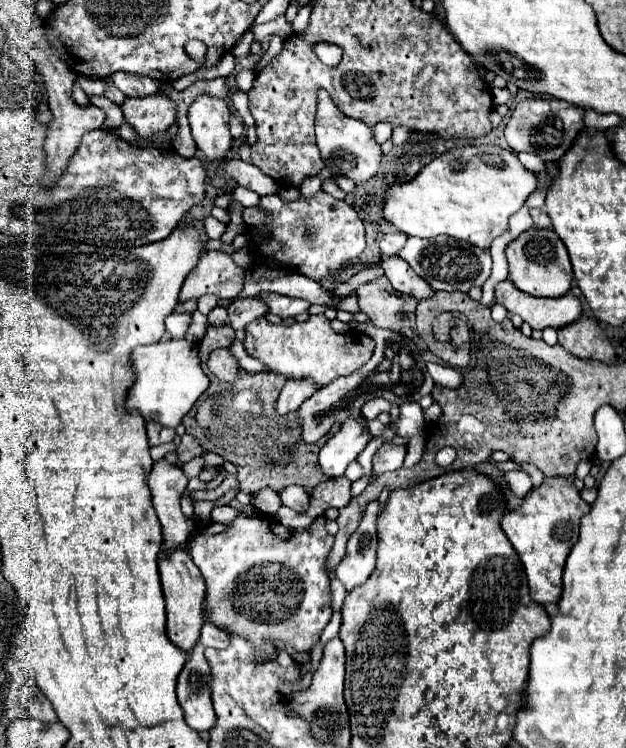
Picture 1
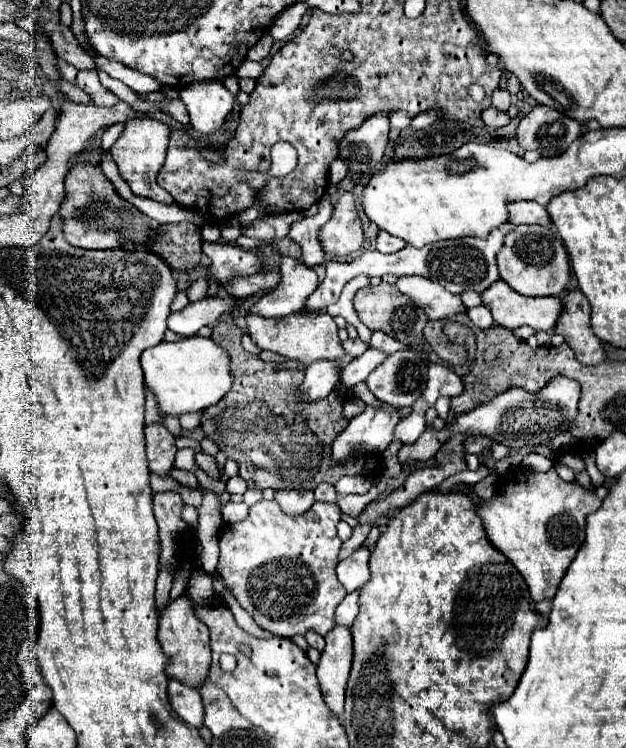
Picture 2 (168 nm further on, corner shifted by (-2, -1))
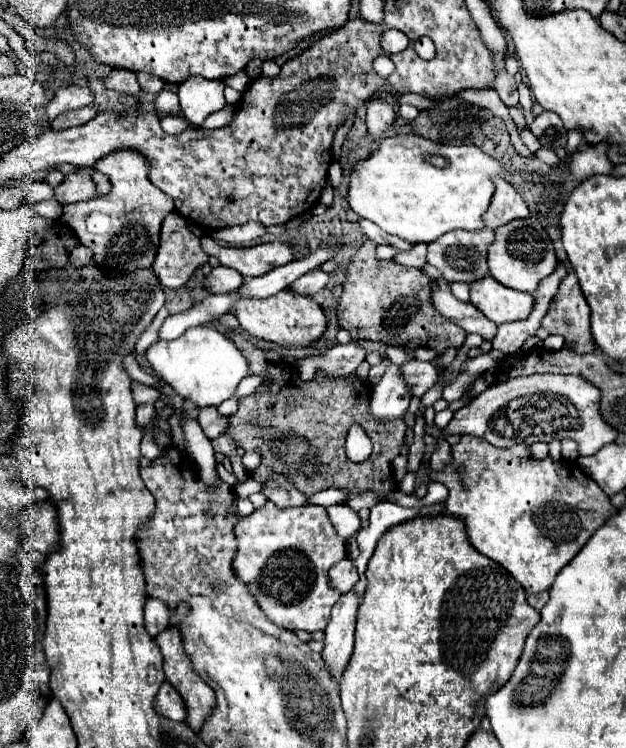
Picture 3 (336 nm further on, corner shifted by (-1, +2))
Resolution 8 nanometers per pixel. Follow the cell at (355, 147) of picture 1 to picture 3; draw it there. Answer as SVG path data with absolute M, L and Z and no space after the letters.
M380 96L368 100L366 126L372 138L380 138L394 124L394 120L396 120L396 110L392 104L384 102Z

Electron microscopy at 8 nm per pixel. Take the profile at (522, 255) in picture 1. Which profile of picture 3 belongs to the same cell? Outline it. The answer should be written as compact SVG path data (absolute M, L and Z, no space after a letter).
M534 216L524 220L514 220L496 228L496 238L488 250L488 270L490 276L498 280L502 286L532 294L538 288L538 282L550 276L550 272L554 272L556 264L558 258L554 254L552 240L548 238L548 232Z

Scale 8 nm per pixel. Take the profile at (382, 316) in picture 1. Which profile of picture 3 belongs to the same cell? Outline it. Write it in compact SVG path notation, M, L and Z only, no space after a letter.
M366 240L352 256L344 290L336 304L338 326L348 330L352 340L372 340L384 344L416 342L418 346L444 352L454 346L460 348L466 340L466 332L440 316L430 300L432 278L418 268L406 268L392 260L380 260L376 256L376 242Z

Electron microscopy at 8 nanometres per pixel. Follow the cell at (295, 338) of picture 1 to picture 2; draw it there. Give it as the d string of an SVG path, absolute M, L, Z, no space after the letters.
M303 309L301 313L287 315L281 319L263 319L263 317L249 313L245 317L245 321L247 321L247 329L249 329L251 339L259 349L273 351L285 359L295 359L305 367L311 365L313 361L329 359L329 361L335 361L341 371L341 367L345 367L349 361L353 361L353 357L345 353L345 349L337 337L337 325L335 325L333 317L327 313Z

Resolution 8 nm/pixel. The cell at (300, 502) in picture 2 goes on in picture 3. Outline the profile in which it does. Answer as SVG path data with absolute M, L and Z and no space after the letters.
M276 472L272 474L270 480L262 484L262 494L282 510L306 504L306 496L284 474Z

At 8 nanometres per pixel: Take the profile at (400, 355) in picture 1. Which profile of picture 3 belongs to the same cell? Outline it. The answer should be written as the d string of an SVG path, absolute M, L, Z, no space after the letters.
M410 360L402 364L402 372L404 372L406 384L412 388L412 394L418 398L424 396L438 382L438 370L430 362Z

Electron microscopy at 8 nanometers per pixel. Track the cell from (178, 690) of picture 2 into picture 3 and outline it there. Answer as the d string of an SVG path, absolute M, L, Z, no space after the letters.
M162 682L156 700L154 700L154 710L164 716L170 718L174 722L184 722L186 720L186 706L180 698L180 694L170 686L170 682Z

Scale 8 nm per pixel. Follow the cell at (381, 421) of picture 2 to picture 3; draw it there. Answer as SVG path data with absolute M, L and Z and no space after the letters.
M390 364L382 380L372 388L370 398L372 416L382 422L400 418L408 410L410 398L412 398L410 386L402 382L402 374L398 374L398 364Z

